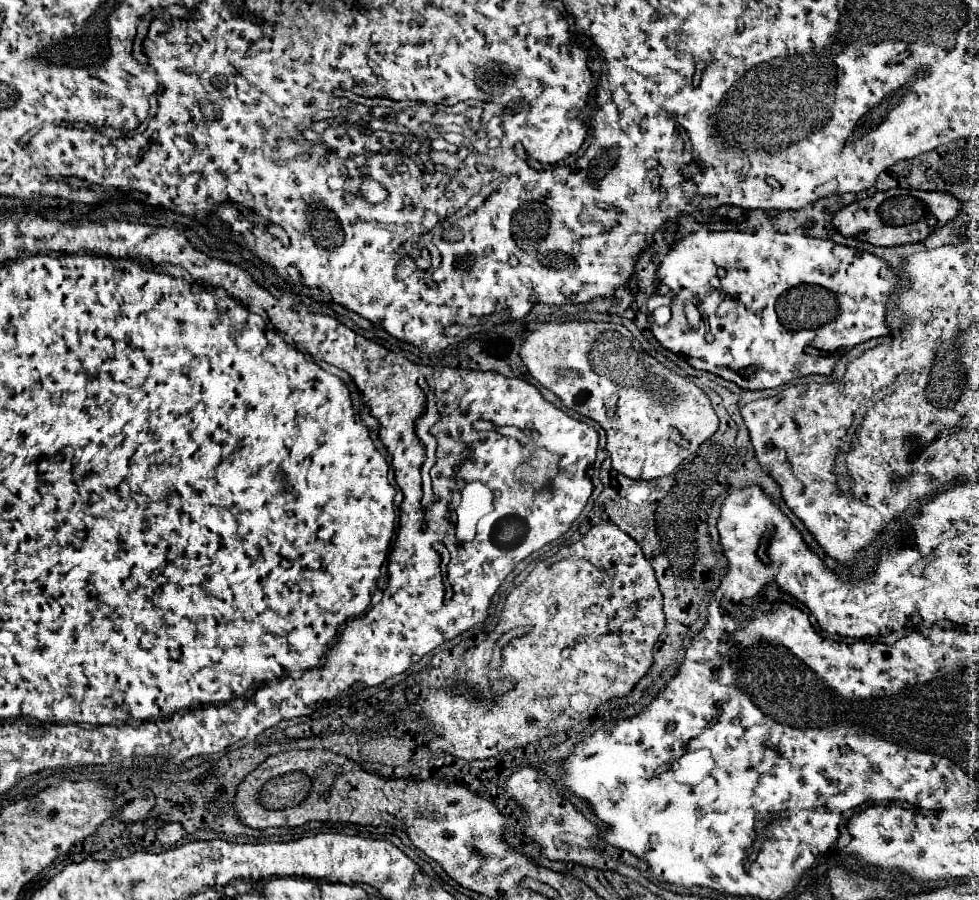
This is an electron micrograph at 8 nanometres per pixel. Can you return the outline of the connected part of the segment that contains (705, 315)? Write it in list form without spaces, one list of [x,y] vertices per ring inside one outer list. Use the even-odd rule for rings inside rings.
[[[699,231],[685,235],[661,261],[657,277],[673,293],[673,309],[691,301],[701,313],[699,349],[695,347],[695,331],[671,325],[651,329],[657,341],[675,353],[681,353],[695,369],[715,373],[743,389],[769,389],[785,385],[805,375],[831,375],[837,349],[853,349],[855,345],[889,335],[885,323],[885,303],[897,283],[897,273],[873,253],[839,245],[831,239],[815,239],[803,233],[743,233],[743,231]],[[725,297],[739,299],[741,307],[733,315],[719,317],[717,307]]]

